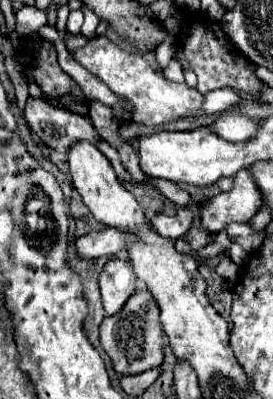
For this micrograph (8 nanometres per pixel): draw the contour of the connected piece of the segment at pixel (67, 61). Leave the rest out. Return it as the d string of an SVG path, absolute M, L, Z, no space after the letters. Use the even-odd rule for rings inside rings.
M46 25L42 27L38 33L48 41L51 41L55 45L57 53L59 53L59 65L61 69L81 87L83 95L87 101L99 101L103 105L115 105L119 103L119 97L115 93L109 91L109 87L105 87L105 83L101 83L101 79L97 79L93 73L89 73L85 67L81 67L67 51L65 47L65 41L61 39L57 30L54 27ZM47 31L47 32L43 32Z

